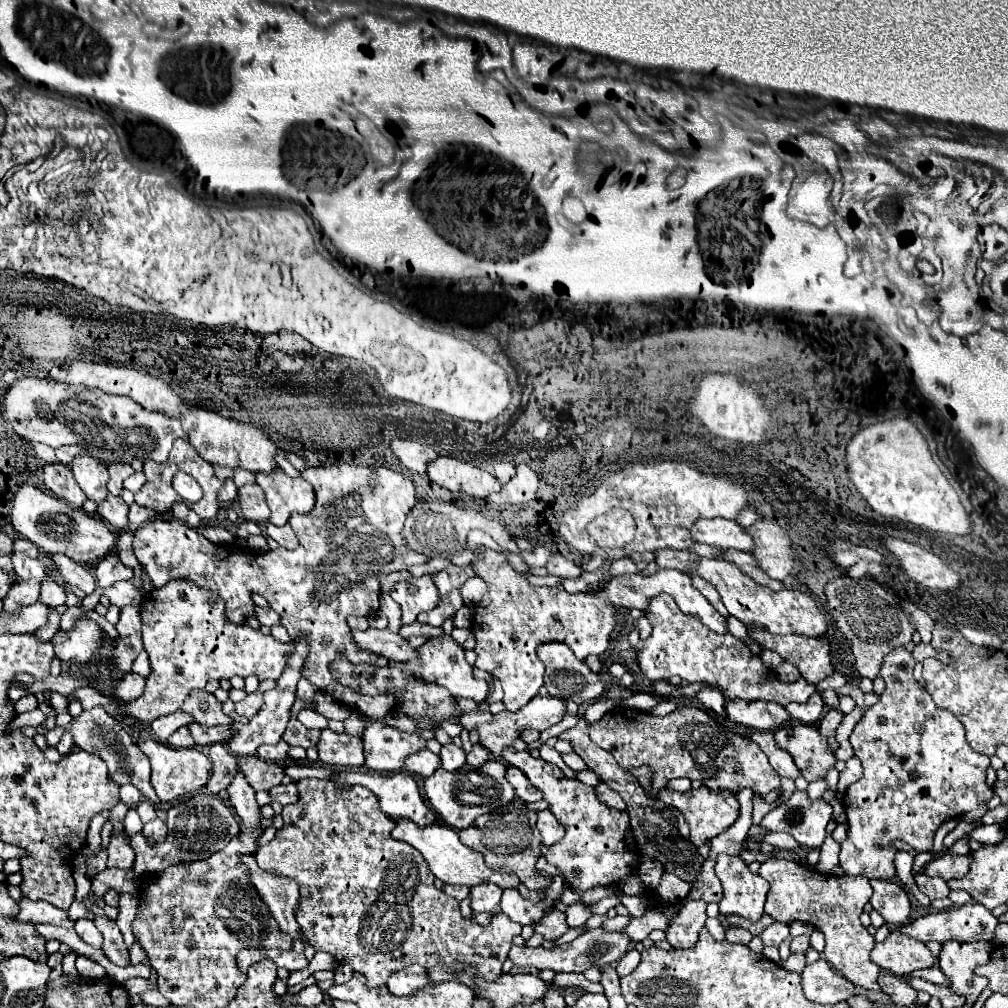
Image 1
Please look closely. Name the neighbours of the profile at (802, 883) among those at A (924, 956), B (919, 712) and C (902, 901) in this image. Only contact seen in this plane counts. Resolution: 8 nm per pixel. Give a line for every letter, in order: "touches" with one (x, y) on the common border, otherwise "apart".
A: touches (872, 960)
B: touches (860, 875)
C: touches (872, 890)

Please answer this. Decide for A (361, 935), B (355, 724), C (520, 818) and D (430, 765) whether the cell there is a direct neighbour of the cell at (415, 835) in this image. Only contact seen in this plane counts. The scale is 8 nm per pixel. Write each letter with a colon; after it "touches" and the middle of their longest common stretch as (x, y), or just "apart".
A: touches (413, 848)
B: apart
C: touches (472, 848)
D: apart

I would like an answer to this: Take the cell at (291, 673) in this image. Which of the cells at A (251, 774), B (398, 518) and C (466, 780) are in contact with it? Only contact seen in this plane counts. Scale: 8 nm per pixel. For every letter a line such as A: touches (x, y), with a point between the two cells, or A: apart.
A: touches (247, 755)
B: touches (307, 653)
C: apart

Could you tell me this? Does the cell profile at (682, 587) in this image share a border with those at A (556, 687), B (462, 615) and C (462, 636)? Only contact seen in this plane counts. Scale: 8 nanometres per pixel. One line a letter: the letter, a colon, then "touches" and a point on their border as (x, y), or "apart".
A: touches (550, 642)
B: touches (473, 618)
C: touches (474, 638)

